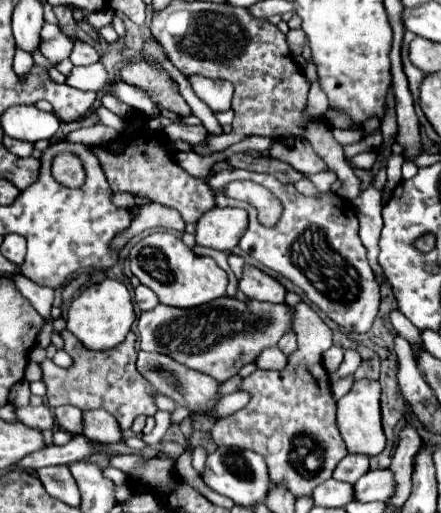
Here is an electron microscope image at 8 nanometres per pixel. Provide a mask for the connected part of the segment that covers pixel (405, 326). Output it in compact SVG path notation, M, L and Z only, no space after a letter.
M392 311L392 313L390 313L390 321L392 321L394 329L396 329L402 337L406 337L406 339L410 341L410 345L412 345L412 349L414 349L414 357L416 357L416 353L420 353L420 351L424 349L422 339L420 339L420 331L418 331L400 311Z

